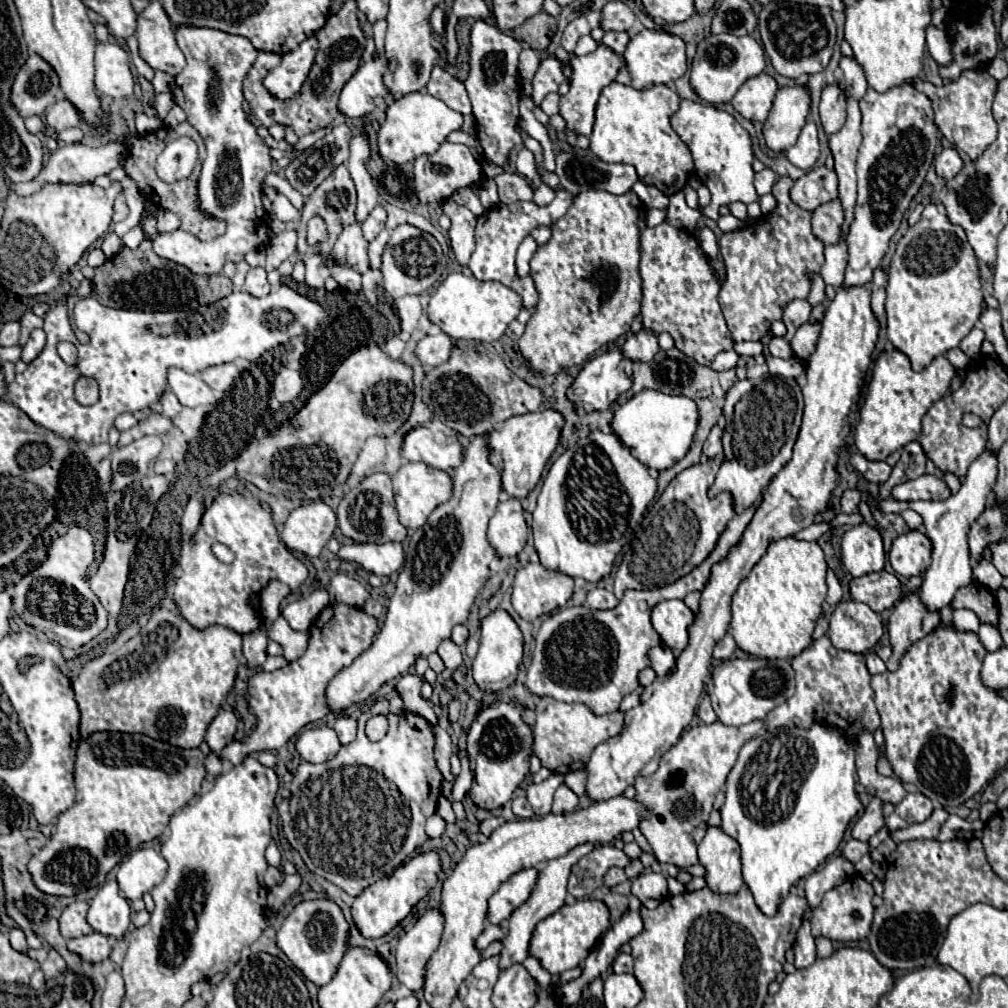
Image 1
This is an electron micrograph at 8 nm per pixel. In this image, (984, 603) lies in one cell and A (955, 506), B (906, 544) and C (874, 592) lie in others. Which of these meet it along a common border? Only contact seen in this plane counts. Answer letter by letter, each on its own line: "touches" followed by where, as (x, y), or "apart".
A: touches (958, 589)
B: apart
C: apart

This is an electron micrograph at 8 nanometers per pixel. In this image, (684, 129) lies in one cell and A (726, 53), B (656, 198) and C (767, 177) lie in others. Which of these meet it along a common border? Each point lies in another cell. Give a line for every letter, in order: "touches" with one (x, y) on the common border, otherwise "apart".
A: touches (709, 103)
B: apart
C: touches (754, 187)

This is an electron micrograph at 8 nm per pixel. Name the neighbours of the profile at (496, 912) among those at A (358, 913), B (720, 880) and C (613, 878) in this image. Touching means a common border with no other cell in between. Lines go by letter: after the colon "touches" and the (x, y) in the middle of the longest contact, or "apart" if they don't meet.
A: apart
B: apart
C: apart

